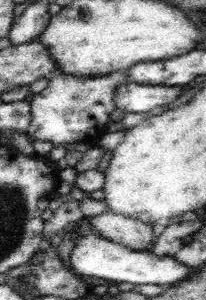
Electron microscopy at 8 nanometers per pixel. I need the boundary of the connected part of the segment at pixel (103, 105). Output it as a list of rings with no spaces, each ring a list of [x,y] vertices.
[[[124,71],[99,76],[72,76],[64,72],[51,75],[47,87],[29,101],[32,119],[25,133],[34,140],[50,141],[53,145],[89,143],[100,138],[106,133],[110,113],[117,108],[113,103],[113,90],[126,81],[127,73]]]

